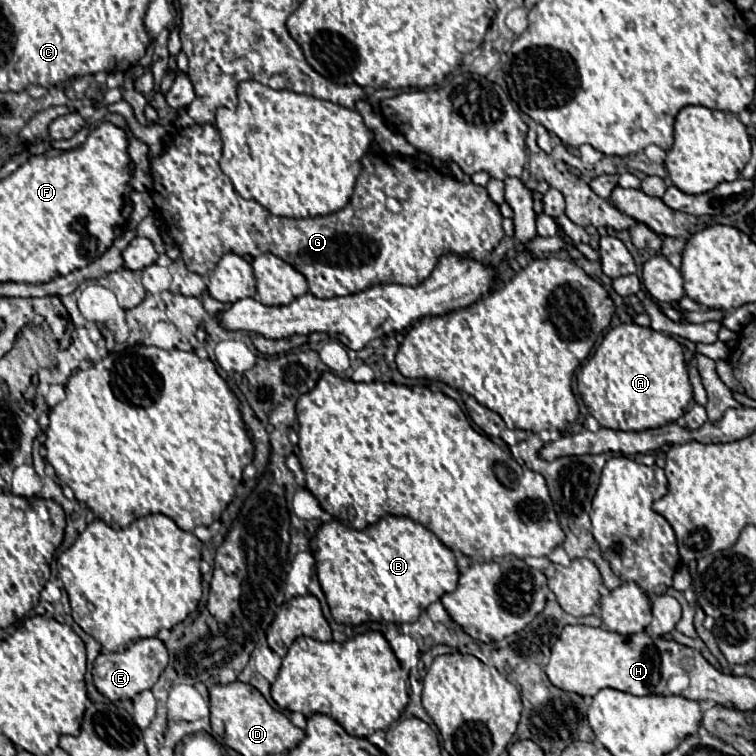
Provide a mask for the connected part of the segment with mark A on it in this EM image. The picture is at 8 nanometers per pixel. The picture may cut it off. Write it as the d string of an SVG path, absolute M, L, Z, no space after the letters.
M623 323L611 329L577 373L577 391L601 427L647 431L677 421L695 405L681 345L665 333Z

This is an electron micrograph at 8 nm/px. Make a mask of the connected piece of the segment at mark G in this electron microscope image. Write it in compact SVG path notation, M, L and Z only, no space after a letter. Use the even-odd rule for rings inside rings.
M191 125L177 133L165 153L151 159L149 173L153 179L153 203L157 207L157 217L161 219L167 233L173 237L181 251L181 259L189 271L199 275L209 275L215 269L217 261L225 253L251 255L273 253L283 261L291 263L299 273L305 275L309 291L319 299L331 299L337 295L351 295L367 289L369 285L419 285L423 283L441 255L463 255L479 263L487 261L497 243L505 237L501 227L499 207L489 199L485 187L473 183L461 183L455 177L441 175L423 159L413 157L395 157L395 155L377 155L367 153L361 159L361 175L357 177L355 193L349 205L337 213L325 217L309 219L287 219L271 215L257 201L245 201L233 187L233 183L221 173L221 135L213 125ZM387 195L393 195L401 201L403 211L391 213L385 207Z

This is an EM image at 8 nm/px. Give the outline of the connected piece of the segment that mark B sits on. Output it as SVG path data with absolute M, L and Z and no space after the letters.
M387 515L369 531L351 529L339 521L323 523L311 539L317 577L327 597L331 615L341 625L369 621L411 623L445 593L453 593L459 567L453 551L435 533L409 517Z

